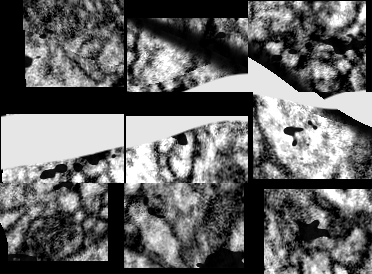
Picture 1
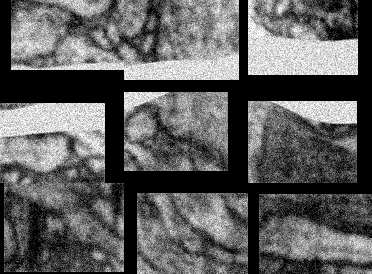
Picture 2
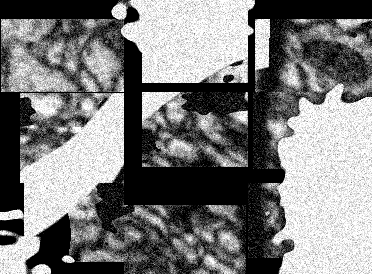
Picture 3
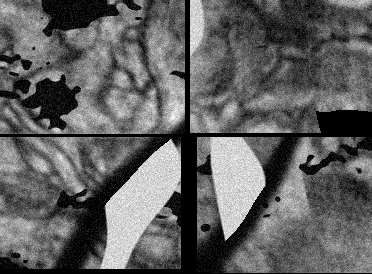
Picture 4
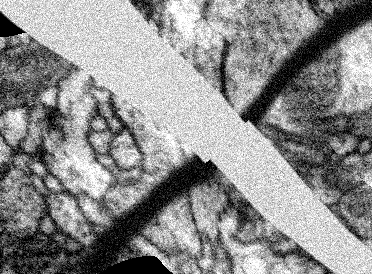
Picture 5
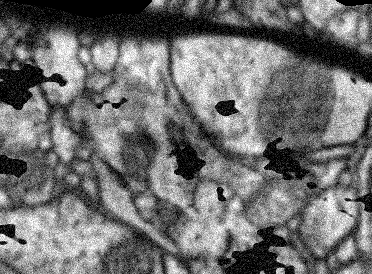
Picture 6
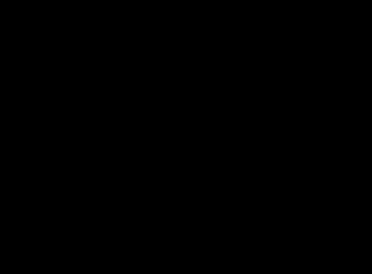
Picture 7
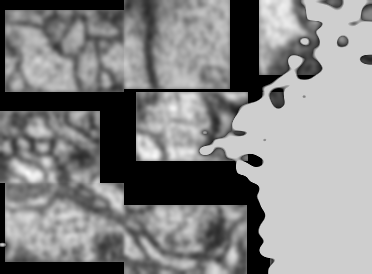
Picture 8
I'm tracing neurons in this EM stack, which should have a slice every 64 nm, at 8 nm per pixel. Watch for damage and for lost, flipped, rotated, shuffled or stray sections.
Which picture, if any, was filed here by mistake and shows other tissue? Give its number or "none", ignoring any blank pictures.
none

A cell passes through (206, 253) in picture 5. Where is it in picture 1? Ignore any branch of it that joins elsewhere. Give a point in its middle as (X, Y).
(316, 266)

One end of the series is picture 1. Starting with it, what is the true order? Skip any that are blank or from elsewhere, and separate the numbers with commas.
1, 6, 5, 4, 8, 3, 2

